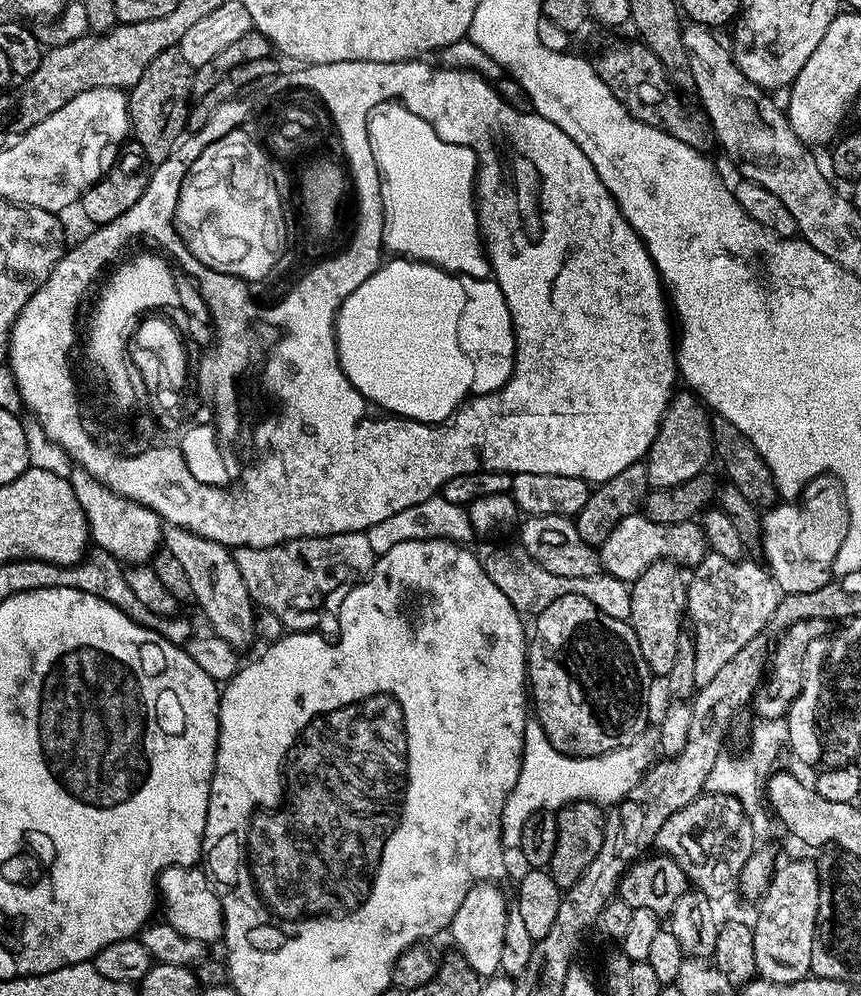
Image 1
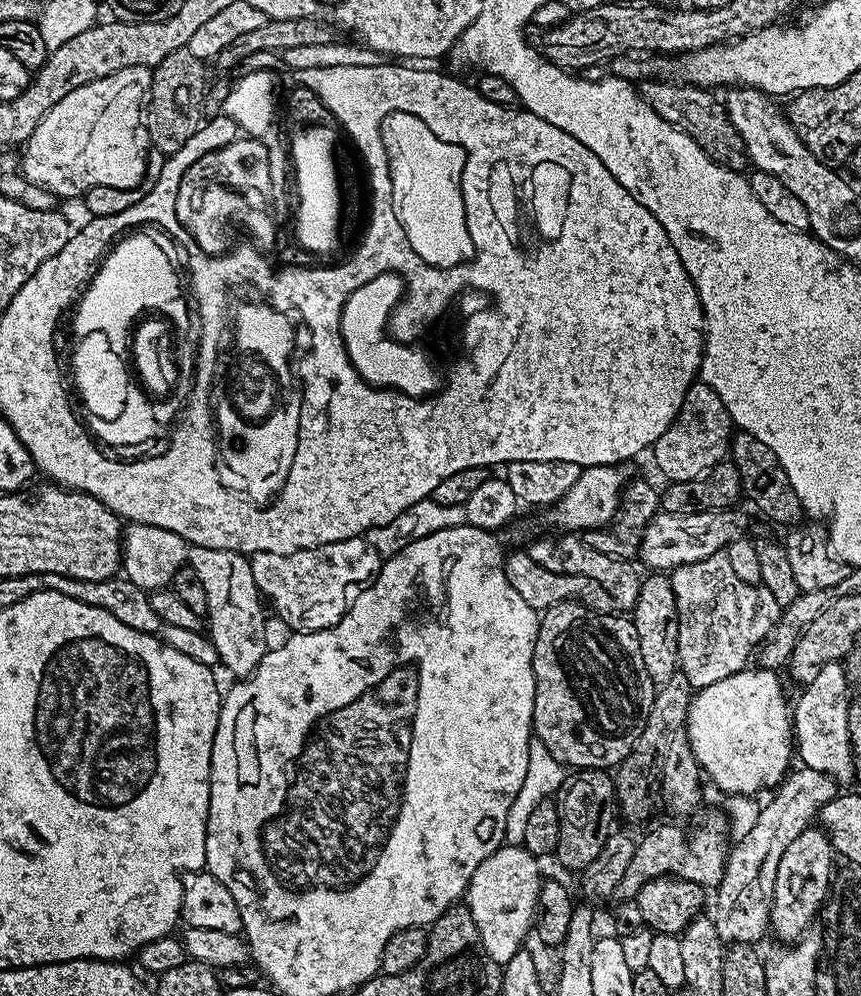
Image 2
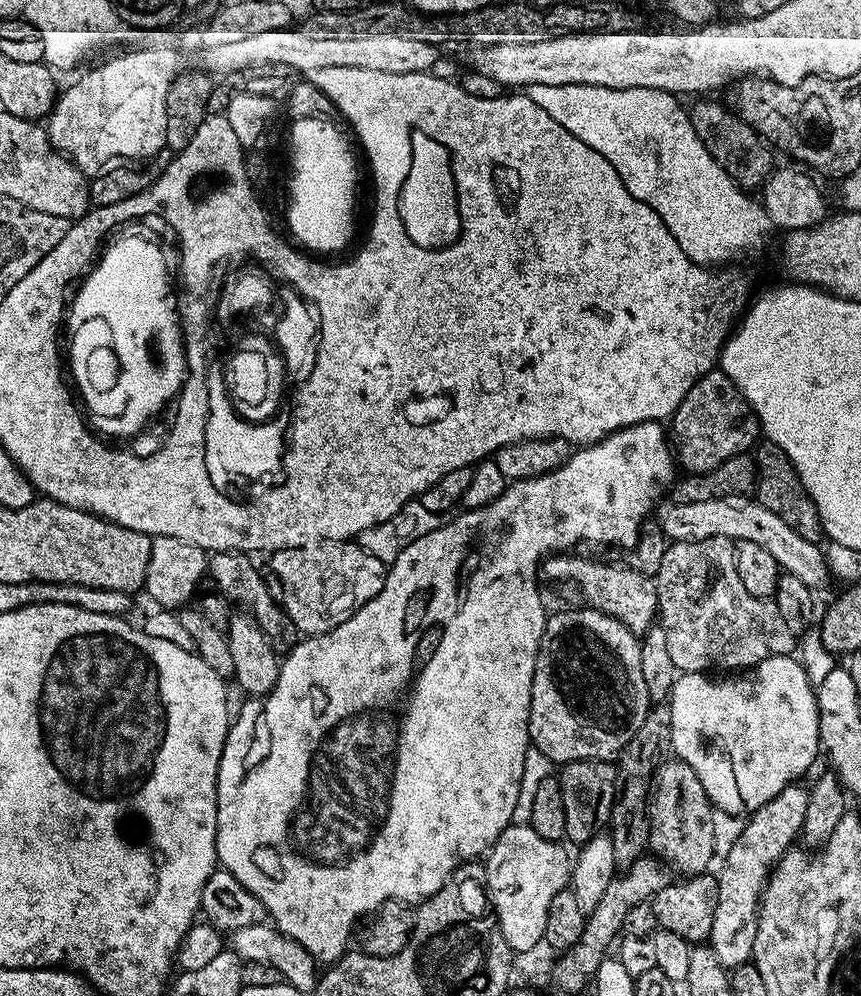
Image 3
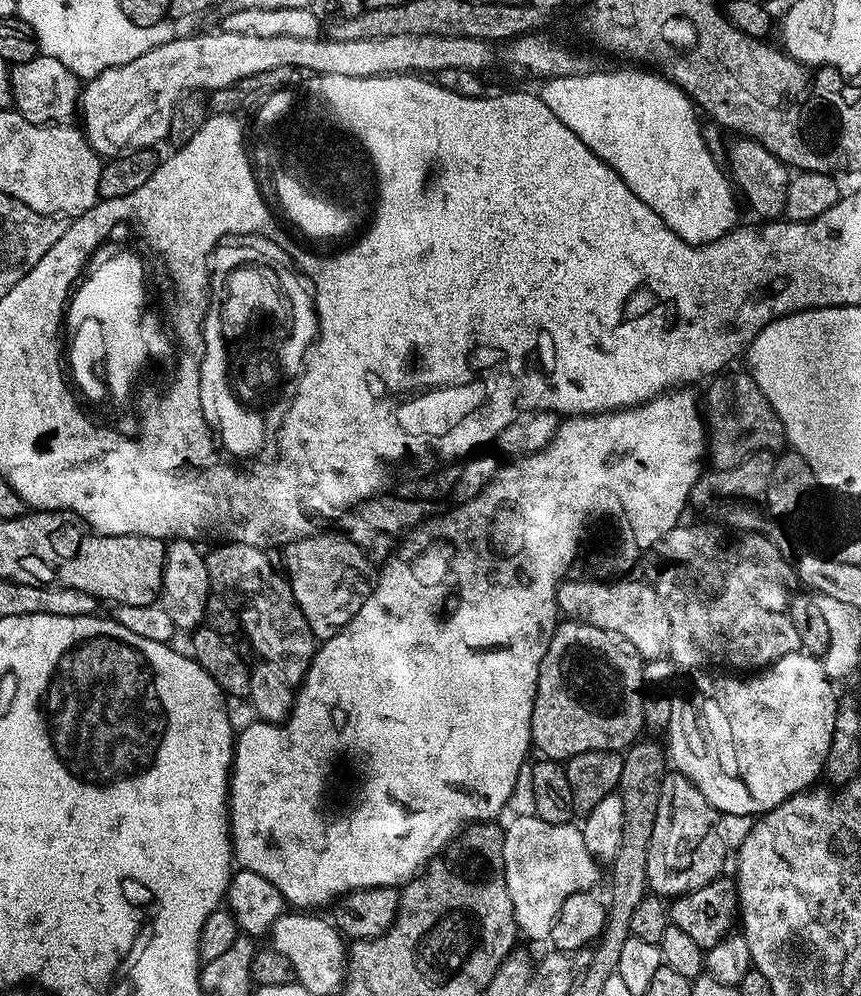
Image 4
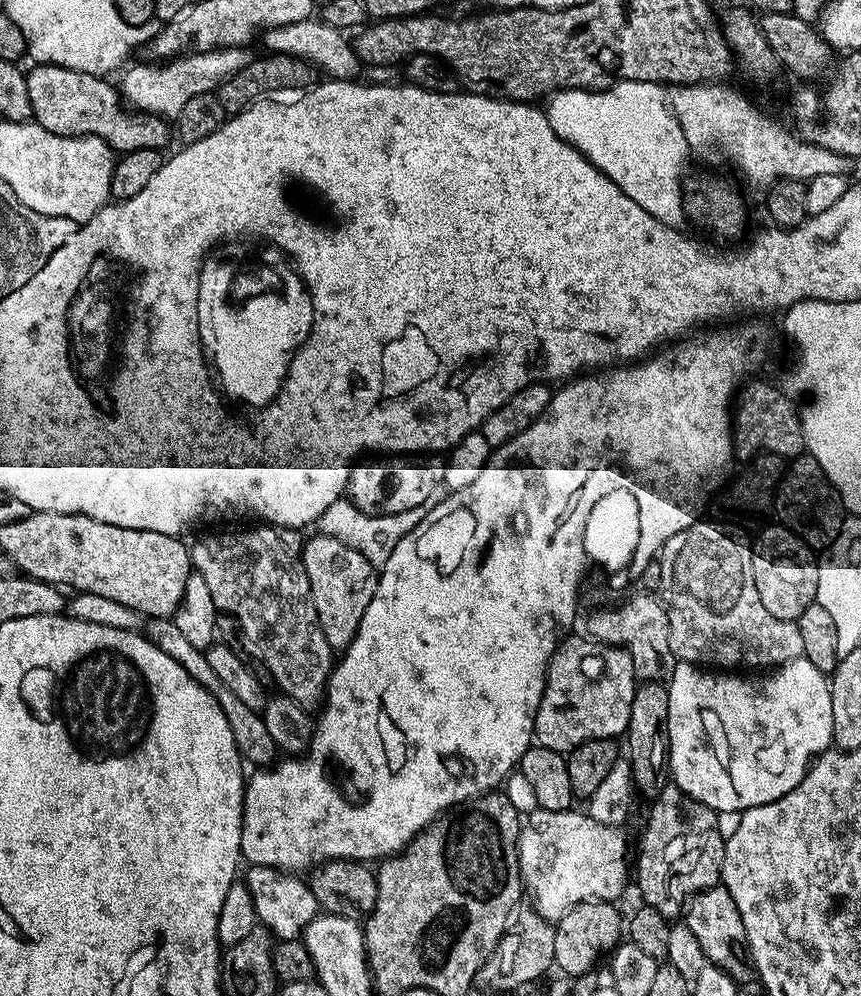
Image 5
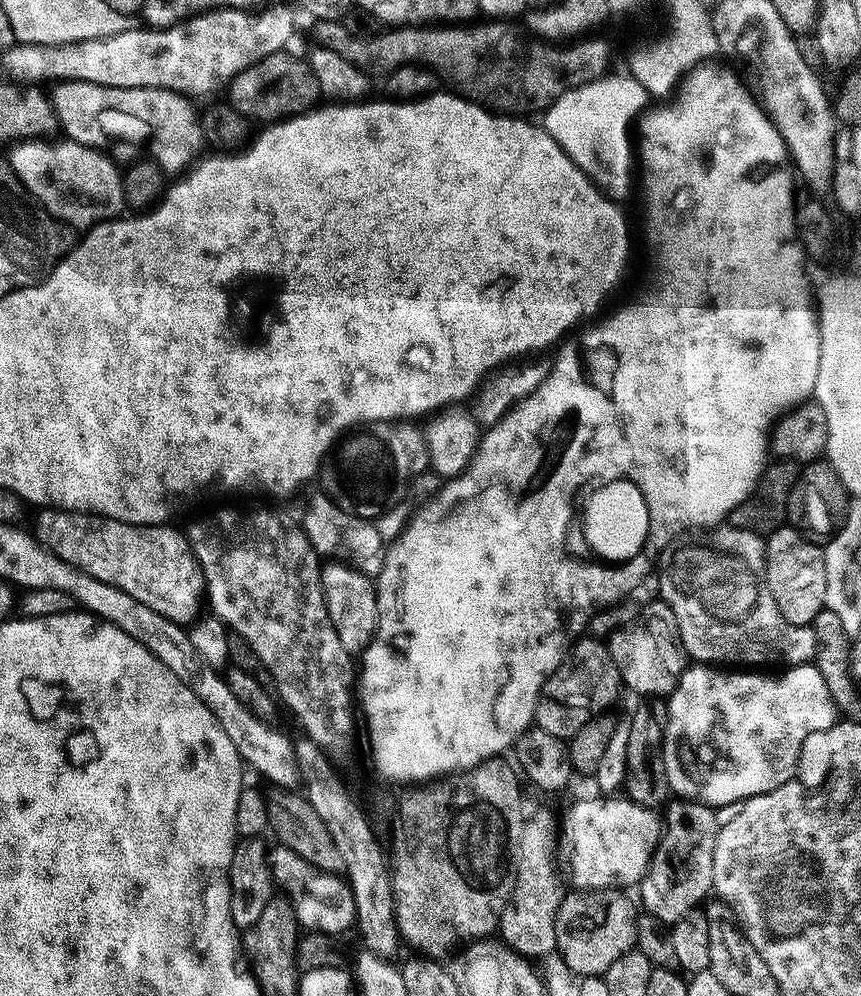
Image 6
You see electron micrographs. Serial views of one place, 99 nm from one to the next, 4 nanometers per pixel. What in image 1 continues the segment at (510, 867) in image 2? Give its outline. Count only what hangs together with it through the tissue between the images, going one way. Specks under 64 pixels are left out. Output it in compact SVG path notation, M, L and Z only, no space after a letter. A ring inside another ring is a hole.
M476 882L467 889L452 916L450 933L456 943L455 951L463 956L466 963L482 978L491 978L501 971L504 962L504 927L508 912L504 908L504 896L492 882Z

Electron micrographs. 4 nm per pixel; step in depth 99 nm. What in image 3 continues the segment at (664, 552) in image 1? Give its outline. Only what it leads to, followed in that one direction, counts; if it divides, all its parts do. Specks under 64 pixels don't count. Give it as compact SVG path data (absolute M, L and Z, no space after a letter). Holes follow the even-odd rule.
M727 496L726 498L714 498L706 502L686 502L685 504L672 504L669 512L662 517L662 527L665 536L669 541L675 542L694 542L702 538L730 538L731 540L745 540L746 542L755 542L756 545L762 546L762 550L770 553L770 558L774 558L774 562L787 575L806 582L806 586L813 590L819 590L827 580L830 580L828 571L828 562L824 559L824 548L815 544L815 539L809 538L801 534L798 530L794 530L790 526L786 526L786 522L782 522L782 518L778 518L778 514L774 514L774 510L766 510L766 506L762 506L752 496Z

